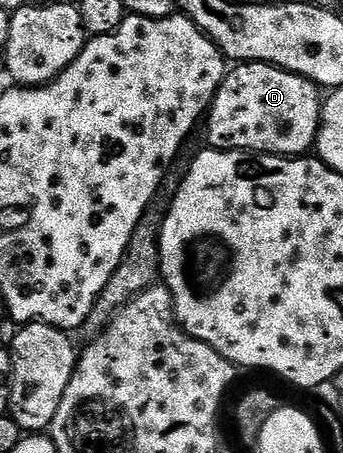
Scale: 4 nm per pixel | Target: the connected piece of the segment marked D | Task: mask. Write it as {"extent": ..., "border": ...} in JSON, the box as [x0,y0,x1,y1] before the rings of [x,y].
{"extent":[207,62,322,156],"border":[[[243,62],[234,65],[225,75],[221,87],[207,111],[208,145],[215,150],[247,150],[254,154],[305,156],[314,149],[317,129],[321,126],[322,91],[309,78],[269,66],[266,62]]]}

